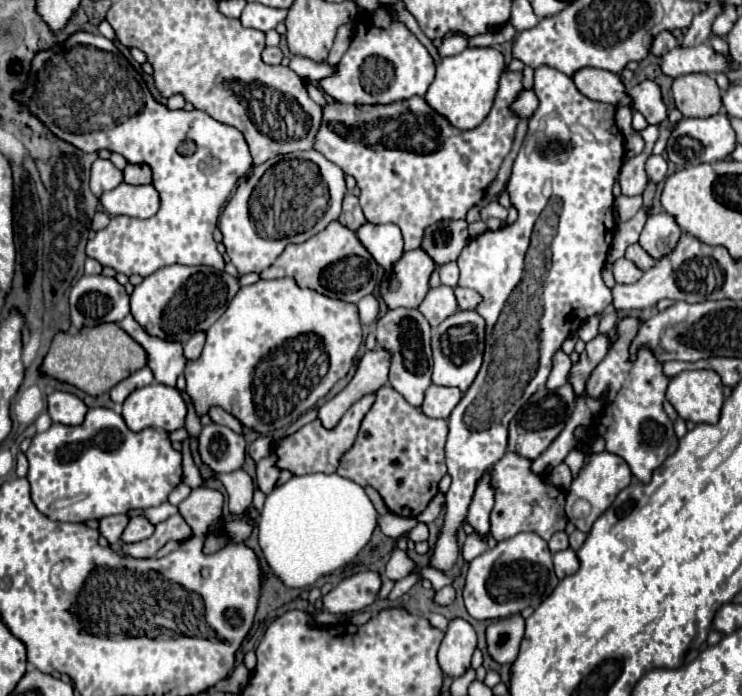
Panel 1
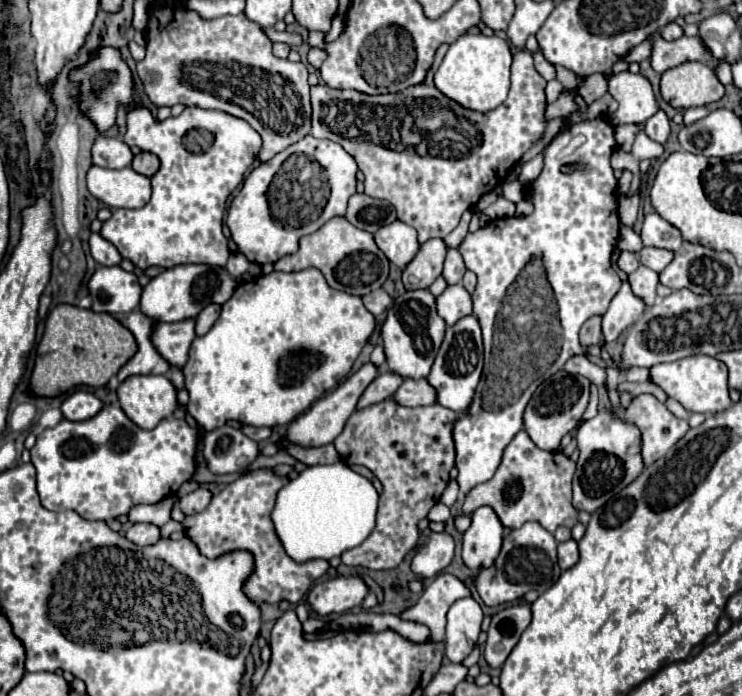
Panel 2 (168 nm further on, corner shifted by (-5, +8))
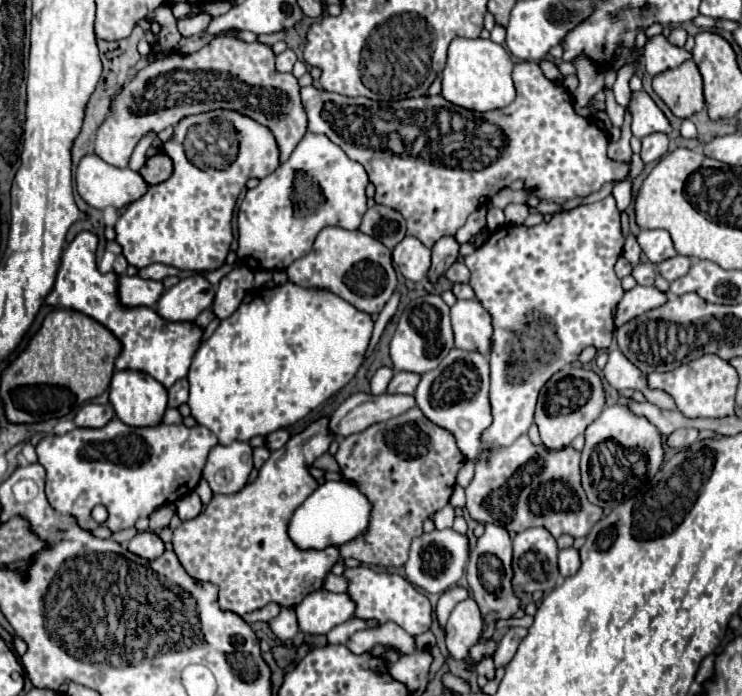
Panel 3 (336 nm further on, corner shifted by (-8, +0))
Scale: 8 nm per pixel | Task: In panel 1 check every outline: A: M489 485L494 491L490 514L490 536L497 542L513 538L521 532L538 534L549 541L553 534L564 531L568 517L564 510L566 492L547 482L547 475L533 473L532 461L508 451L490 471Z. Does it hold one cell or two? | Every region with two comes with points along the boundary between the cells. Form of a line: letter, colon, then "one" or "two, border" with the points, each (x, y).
A: one

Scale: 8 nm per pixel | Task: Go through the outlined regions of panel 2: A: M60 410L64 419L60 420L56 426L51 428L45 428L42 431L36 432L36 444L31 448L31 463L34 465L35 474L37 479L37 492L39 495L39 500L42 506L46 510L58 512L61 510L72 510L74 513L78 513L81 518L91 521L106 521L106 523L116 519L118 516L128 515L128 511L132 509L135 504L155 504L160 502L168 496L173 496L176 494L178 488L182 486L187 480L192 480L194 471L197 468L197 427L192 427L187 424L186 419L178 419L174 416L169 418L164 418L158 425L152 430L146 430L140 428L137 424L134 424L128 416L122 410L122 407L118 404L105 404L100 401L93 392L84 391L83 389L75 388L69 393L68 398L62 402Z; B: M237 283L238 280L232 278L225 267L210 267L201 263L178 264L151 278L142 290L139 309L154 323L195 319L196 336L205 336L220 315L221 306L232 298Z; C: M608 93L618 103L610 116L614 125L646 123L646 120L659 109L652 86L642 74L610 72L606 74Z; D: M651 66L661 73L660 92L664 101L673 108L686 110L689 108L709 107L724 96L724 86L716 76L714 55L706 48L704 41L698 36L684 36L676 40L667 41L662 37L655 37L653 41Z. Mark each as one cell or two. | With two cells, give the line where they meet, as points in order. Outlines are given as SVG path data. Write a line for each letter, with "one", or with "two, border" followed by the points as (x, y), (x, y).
A: two, border (103, 405), (92, 417), (83, 420), (64, 418)
B: two, border (220, 306), (209, 304), (195, 319)
C: one
D: two, border (711, 64), (696, 60), (684, 61), (661, 73)

